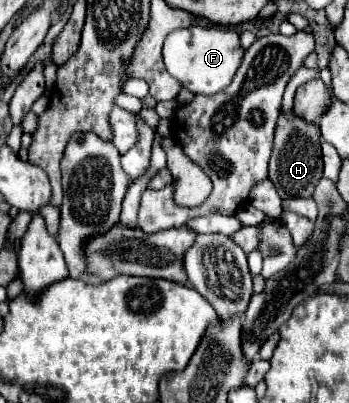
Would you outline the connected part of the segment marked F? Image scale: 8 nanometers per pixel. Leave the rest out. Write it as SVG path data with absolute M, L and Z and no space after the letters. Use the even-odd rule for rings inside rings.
M194 25L188 29L172 31L164 41L164 63L172 77L176 77L182 87L196 95L214 95L228 87L242 63L246 49L240 45L240 35L232 29L214 29Z

